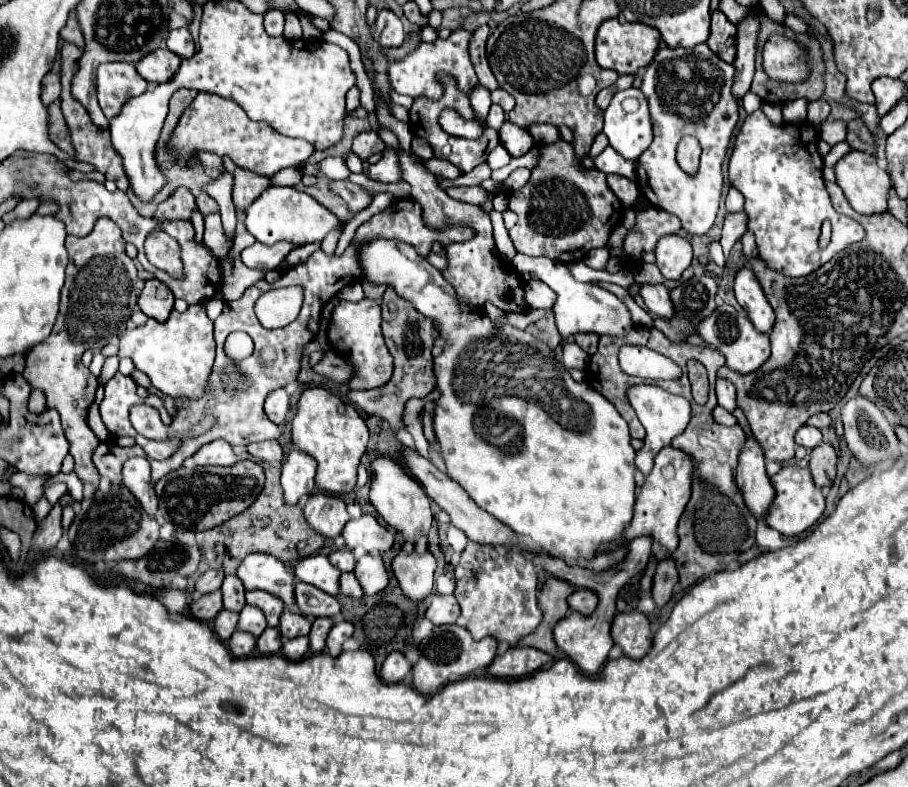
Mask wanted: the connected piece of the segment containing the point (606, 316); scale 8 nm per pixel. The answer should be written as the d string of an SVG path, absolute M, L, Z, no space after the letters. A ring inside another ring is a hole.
M517 253L511 261L511 265L521 273L521 271L531 271L537 275L539 281L549 285L557 293L557 301L553 305L553 315L557 329L563 337L563 341L569 335L577 333L597 333L597 335L625 335L631 327L631 315L627 307L623 305L621 299L617 299L613 293L601 289L599 285L593 283L579 283L569 275L569 267L561 261L553 261L547 257L529 257L523 253Z

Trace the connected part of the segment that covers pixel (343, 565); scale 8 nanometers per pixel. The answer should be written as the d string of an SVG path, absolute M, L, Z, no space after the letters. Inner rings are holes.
M341 549L329 555L329 561L339 569L339 571L353 571L355 569L355 557L349 549Z

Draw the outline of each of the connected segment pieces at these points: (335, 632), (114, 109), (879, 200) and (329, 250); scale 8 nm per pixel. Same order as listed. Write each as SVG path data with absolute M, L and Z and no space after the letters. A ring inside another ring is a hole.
M339 621L333 625L333 629L329 631L329 637L327 637L327 651L329 655L333 657L339 657L341 653L341 645L347 637L353 635L353 625L349 621Z
M103 63L103 65L99 65L99 71L97 71L97 97L99 97L99 105L101 105L107 119L115 117L129 97L137 97L137 95L145 93L147 87L149 87L149 83L143 77L139 77L133 63Z
M851 151L835 165L837 183L851 207L861 215L887 213L887 195L891 177L881 169L873 155Z
M336 230L330 232L321 242L321 249L323 249L327 255L332 255L335 252L339 237L340 231Z

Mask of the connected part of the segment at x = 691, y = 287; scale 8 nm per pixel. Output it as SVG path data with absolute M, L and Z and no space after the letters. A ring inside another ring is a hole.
M709 273L693 275L689 281L683 281L675 289L671 289L669 297L675 313L671 319L655 319L655 327L661 329L669 341L685 343L689 335L697 333L697 325L703 321L703 317L709 317L715 311L715 293L717 293L717 283Z

